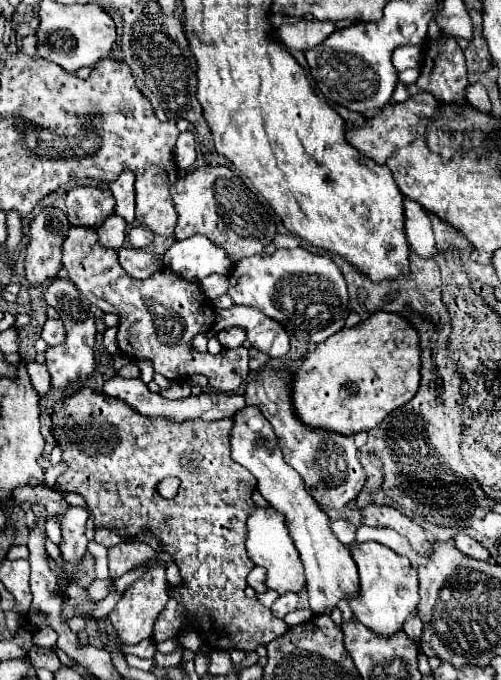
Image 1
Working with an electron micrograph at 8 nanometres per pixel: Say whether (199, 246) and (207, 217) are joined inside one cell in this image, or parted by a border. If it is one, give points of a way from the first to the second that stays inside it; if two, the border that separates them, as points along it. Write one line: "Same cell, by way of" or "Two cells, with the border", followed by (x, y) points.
Two cells, with the border (176, 240), (185, 240), (187, 237), (198, 234), (204, 235), (213, 243), (221, 246), (229, 254), (234, 264)

